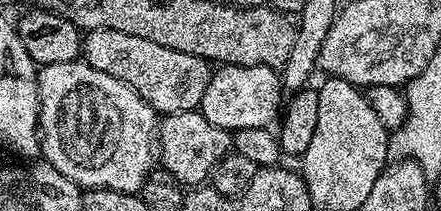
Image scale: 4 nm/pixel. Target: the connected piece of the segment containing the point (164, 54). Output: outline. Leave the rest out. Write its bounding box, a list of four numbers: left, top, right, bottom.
[83,29,211,116]

